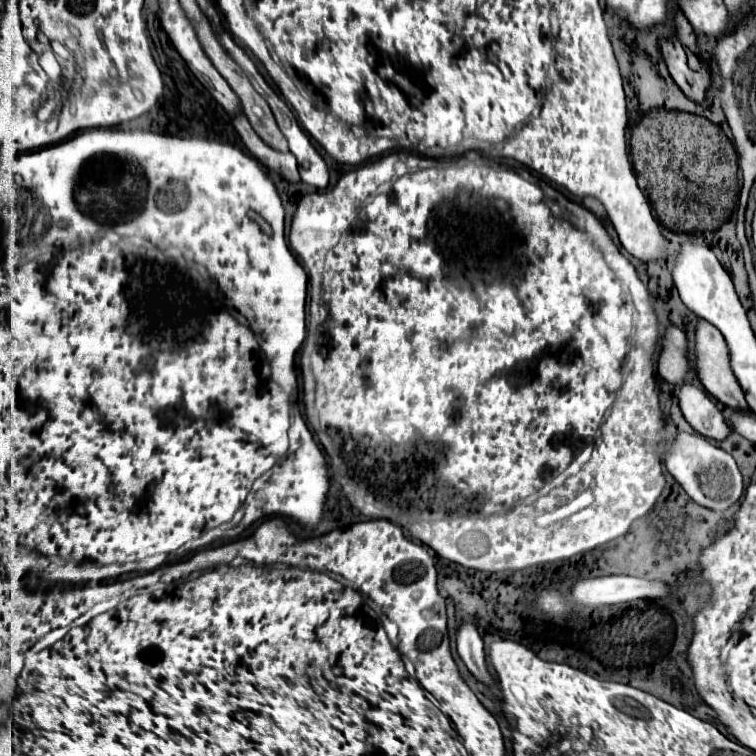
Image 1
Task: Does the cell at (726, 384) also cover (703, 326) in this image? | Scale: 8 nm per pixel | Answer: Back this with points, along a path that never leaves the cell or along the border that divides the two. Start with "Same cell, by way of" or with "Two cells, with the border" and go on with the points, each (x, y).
Same cell, by way of (713, 355)

